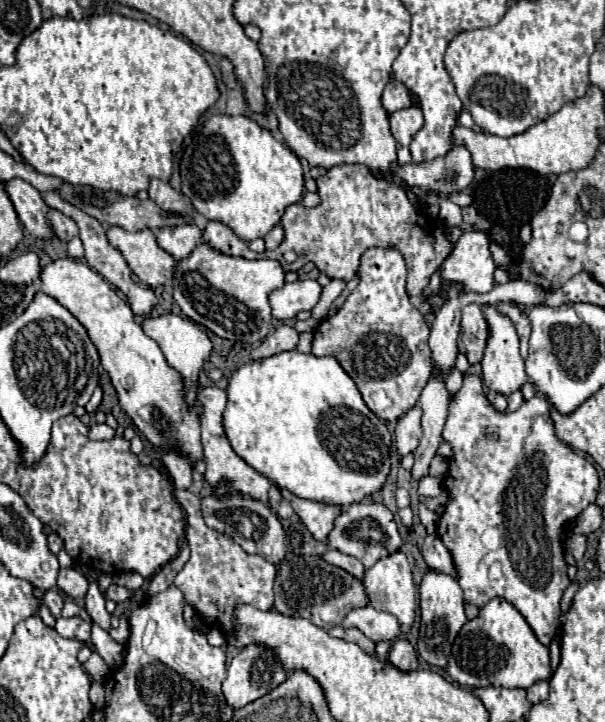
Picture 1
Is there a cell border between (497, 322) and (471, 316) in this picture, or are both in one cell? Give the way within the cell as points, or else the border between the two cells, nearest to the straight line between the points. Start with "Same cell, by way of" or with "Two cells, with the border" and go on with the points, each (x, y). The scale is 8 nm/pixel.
Two cells, with the border (481, 363), (484, 348), (489, 336), (488, 323), (484, 318), (483, 311), (481, 311), (482, 306)

